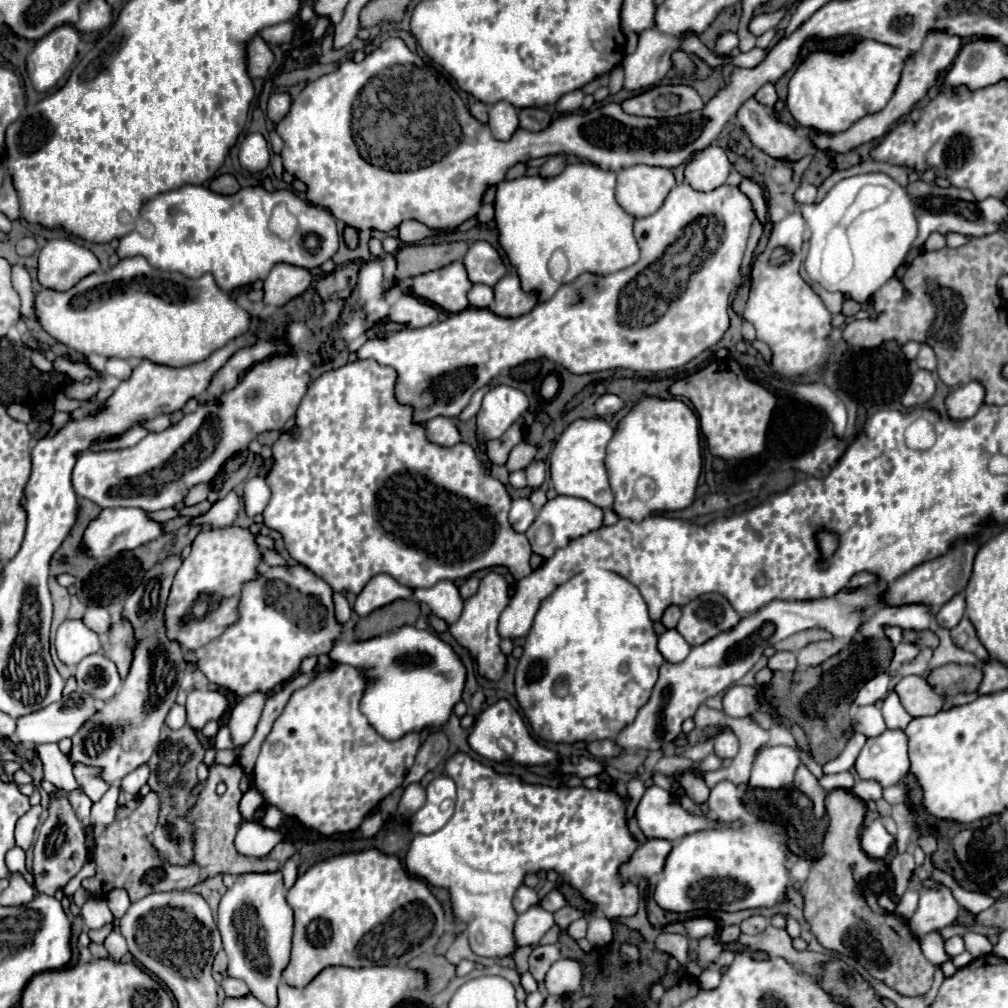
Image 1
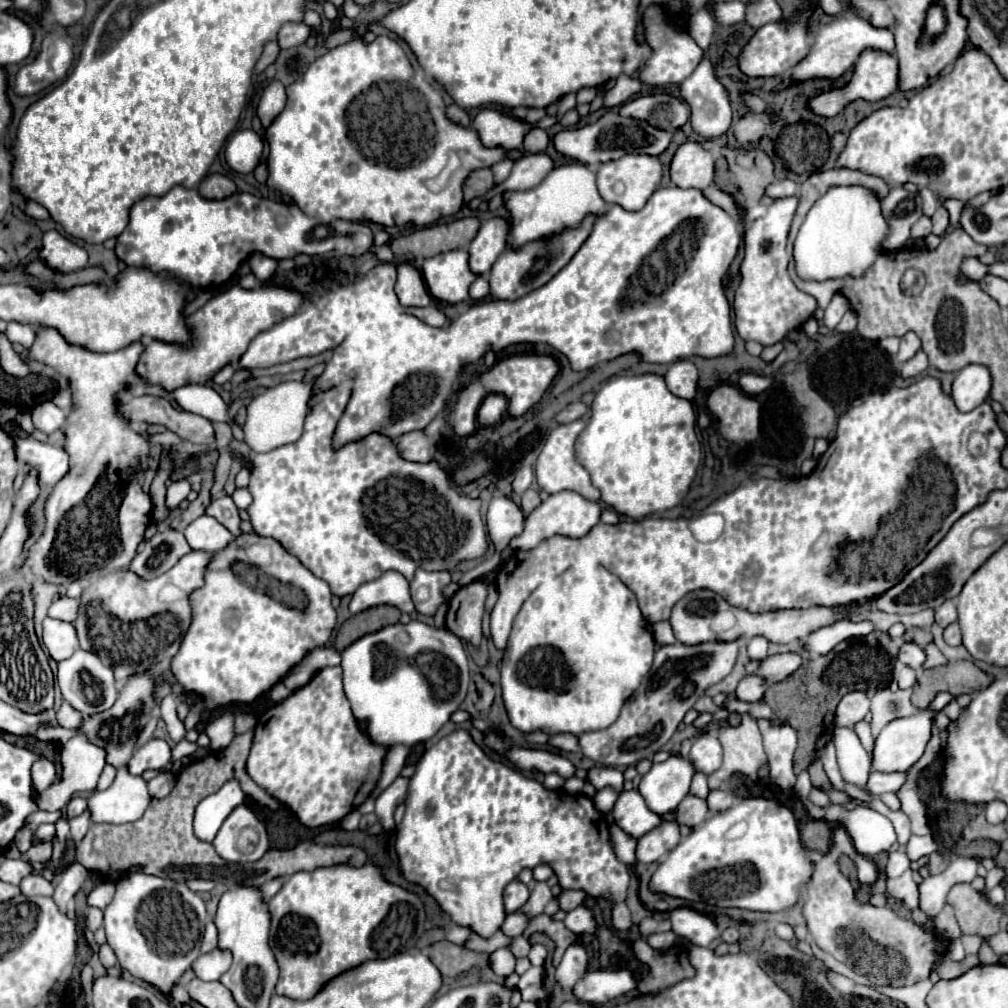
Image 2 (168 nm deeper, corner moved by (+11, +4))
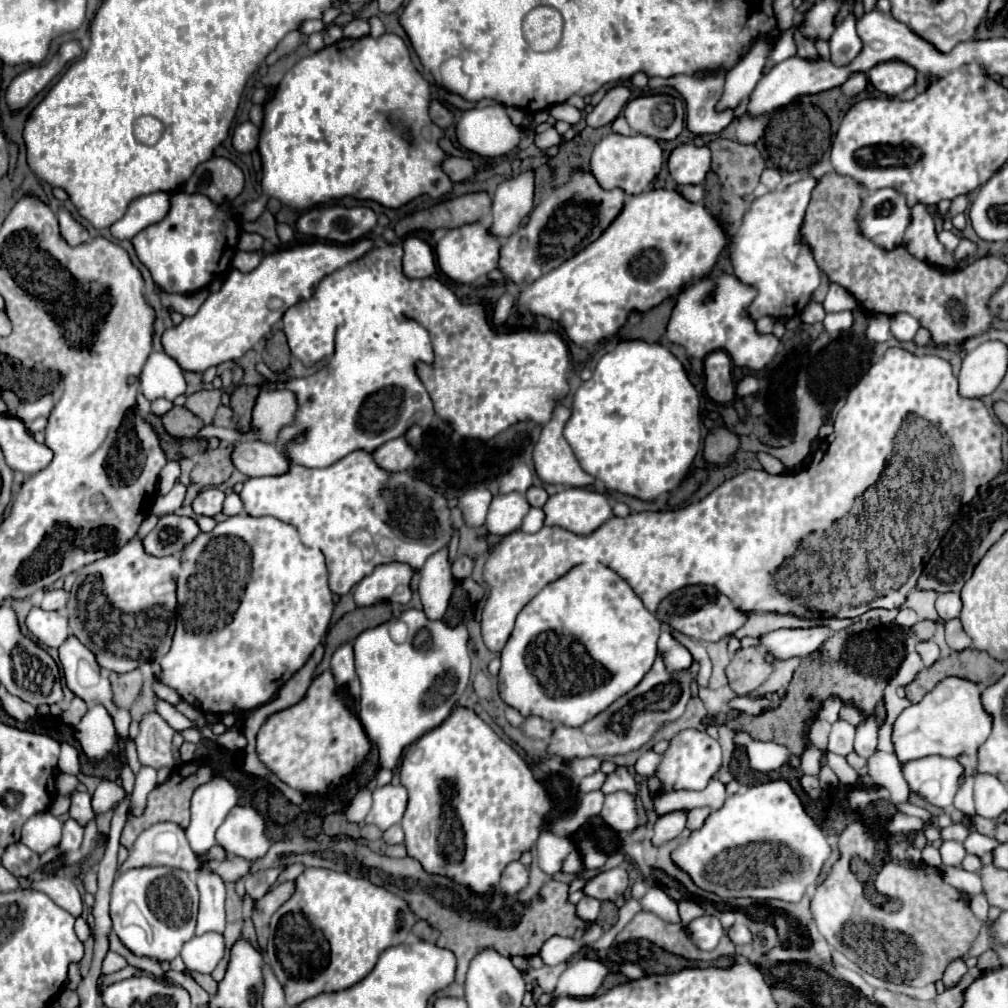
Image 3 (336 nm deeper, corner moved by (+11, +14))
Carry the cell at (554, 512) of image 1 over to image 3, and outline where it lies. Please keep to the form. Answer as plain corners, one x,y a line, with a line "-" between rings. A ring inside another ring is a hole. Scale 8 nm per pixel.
563,488
543,506
545,526
561,526
575,534
591,534
613,516
605,494
587,488

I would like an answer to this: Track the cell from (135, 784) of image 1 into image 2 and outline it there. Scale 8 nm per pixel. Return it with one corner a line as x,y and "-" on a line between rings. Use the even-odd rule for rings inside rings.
151,738
143,748
139,748
133,758
127,764
131,768
131,774
141,776
145,770
173,770
171,760
171,746
161,738

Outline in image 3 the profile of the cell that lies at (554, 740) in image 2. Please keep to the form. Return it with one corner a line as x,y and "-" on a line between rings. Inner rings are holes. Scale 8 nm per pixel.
525,718
525,724
523,724
523,734
529,736
529,738
551,738
551,730
555,730
553,722
547,722
543,718

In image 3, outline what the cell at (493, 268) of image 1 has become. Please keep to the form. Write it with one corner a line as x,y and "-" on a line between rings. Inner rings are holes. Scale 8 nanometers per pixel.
533,172
505,180
493,194
493,220
489,232
495,238
507,238
521,226
521,220
533,210

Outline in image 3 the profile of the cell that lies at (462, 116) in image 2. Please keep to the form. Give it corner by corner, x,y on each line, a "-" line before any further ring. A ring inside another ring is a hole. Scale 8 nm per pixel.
433,100
433,102
431,102
429,114
431,114
431,120
433,120
437,126
441,126
441,128
449,128
449,126
455,122
455,114
453,114
445,104
441,104
439,100

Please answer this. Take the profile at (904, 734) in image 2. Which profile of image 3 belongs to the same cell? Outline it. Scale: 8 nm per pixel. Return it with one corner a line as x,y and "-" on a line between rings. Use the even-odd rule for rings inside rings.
945,678
921,702
905,708
893,724
893,748
899,762
917,760
929,754
957,758
961,752
975,756
977,748
991,734
991,716
981,708
979,686
961,678

